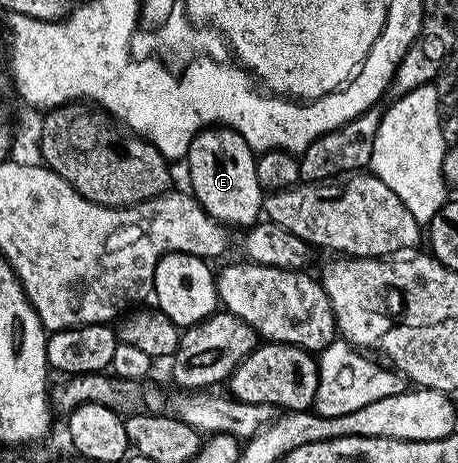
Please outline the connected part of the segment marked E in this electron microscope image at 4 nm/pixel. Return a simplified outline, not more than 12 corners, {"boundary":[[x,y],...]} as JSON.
{"boundary":[[218,125],[193,137],[190,194],[228,229],[260,222],[256,152]]}

